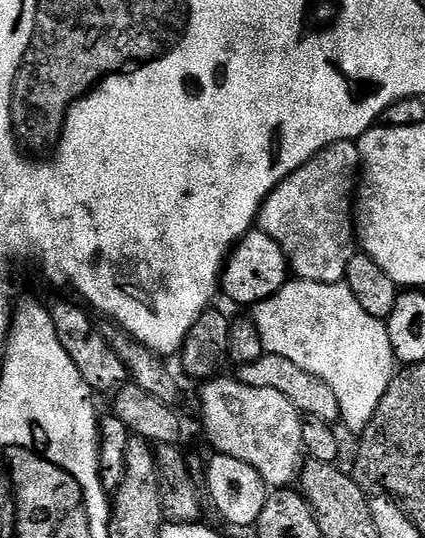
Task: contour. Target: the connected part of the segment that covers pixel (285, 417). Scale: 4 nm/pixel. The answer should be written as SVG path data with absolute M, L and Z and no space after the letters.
M220 375L204 384L203 389L203 417L201 416L201 429L211 440L216 454L233 459L241 459L241 463L249 463L257 475L272 490L285 489L296 484L299 471L305 461L303 444L301 443L301 427L303 417L299 410L281 395L281 391L269 391L269 387L249 387L237 379L231 381L226 375Z

